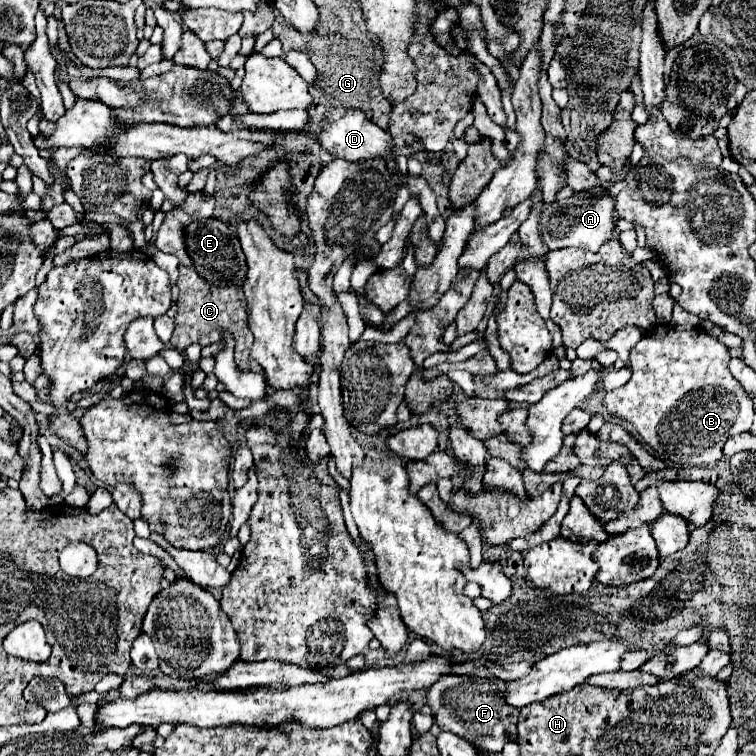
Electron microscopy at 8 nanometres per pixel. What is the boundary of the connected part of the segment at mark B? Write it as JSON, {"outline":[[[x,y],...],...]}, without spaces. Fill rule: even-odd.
{"outline":[[[669,324],[653,326],[643,334],[643,338],[631,348],[629,354],[633,376],[631,380],[607,392],[603,404],[613,418],[619,418],[631,424],[645,444],[645,450],[657,460],[667,460],[679,466],[709,466],[723,458],[725,442],[741,432],[747,432],[753,424],[753,402],[745,392],[741,392],[741,384],[729,372],[729,350],[725,344],[705,334],[703,330],[685,330],[677,332]]]}

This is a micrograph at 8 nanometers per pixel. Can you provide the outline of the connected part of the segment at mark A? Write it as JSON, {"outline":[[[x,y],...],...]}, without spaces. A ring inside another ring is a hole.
{"outline":[[[601,188],[575,194],[567,200],[557,200],[543,208],[545,210],[541,212],[539,232],[549,250],[575,246],[575,248],[583,248],[587,252],[597,252],[599,246],[613,236],[615,200],[611,196],[601,196]]]}

